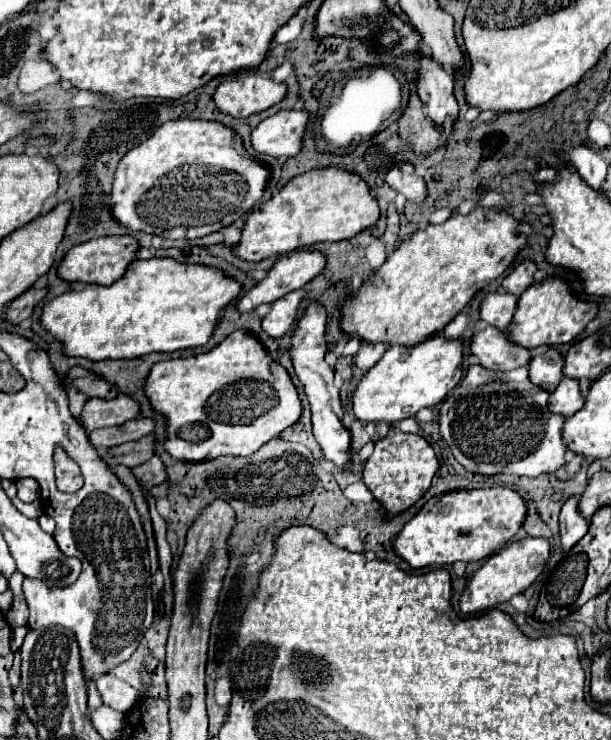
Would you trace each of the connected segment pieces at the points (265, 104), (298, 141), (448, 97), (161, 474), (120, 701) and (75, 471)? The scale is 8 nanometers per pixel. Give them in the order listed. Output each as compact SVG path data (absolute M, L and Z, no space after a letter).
M252 74L246 78L224 80L214 92L214 102L222 112L228 112L236 118L246 118L278 104L286 92L286 84L274 82L262 74Z
M280 110L274 116L262 120L252 132L252 146L260 154L274 158L290 158L302 150L306 126L306 110Z
M422 58L422 68L418 76L418 96L426 106L428 118L444 128L444 120L458 118L458 102L452 94L454 78L432 58Z
M152 456L148 462L140 464L138 468L132 468L132 474L136 476L136 480L144 486L154 486L154 484L162 484L166 480L166 468L160 460L160 456Z
M114 674L98 676L96 686L98 686L98 692L100 692L104 704L118 712L128 712L140 698L140 692L136 688L120 686L120 680Z
M56 446L54 450L54 464L56 464L56 484L62 492L76 492L82 488L82 472L78 464L66 454L62 446Z

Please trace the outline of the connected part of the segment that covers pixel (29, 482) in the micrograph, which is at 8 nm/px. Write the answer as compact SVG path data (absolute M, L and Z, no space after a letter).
M31 477L18 480L17 497L24 503L30 503L40 497L40 490L37 481Z

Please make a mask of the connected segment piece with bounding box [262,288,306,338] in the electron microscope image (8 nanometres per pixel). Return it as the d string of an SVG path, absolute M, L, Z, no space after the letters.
M300 288L300 290L288 292L284 298L276 300L272 312L262 322L262 330L272 338L282 338L292 328L292 324L298 320L298 312L300 312L298 308L300 308L300 302L304 300L304 296L306 296L306 290Z

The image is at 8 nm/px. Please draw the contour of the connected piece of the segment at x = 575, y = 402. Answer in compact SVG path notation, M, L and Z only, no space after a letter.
M564 378L558 388L552 392L550 396L550 412L554 414L562 414L566 418L574 416L580 408L584 406L584 396L580 392L578 380L574 378Z

